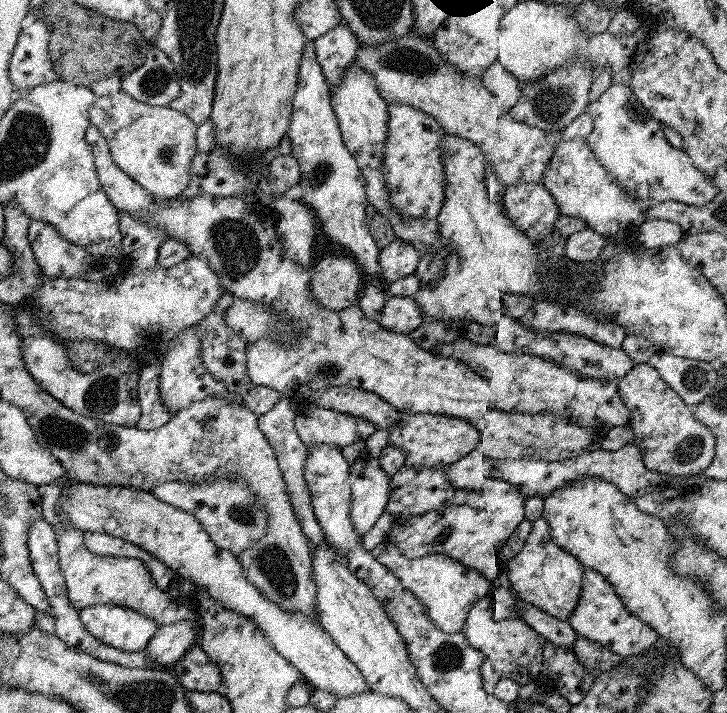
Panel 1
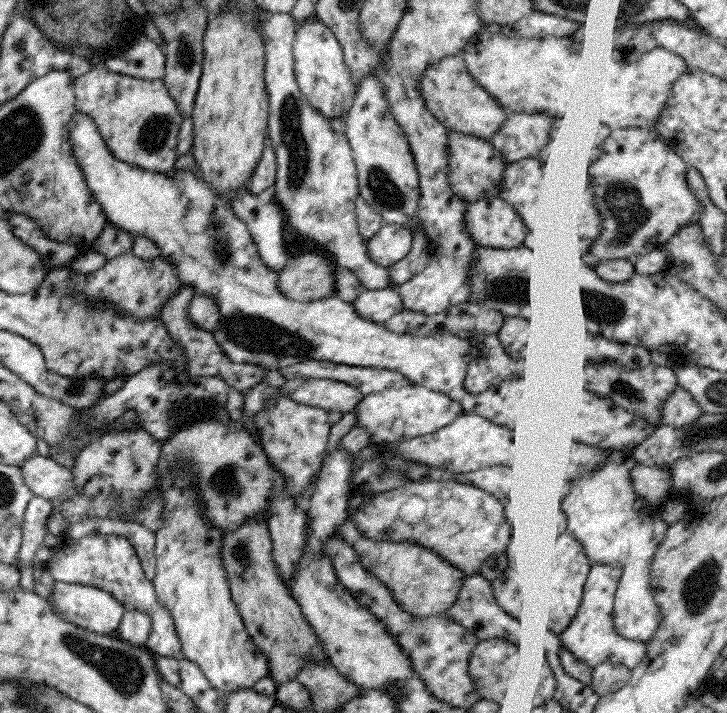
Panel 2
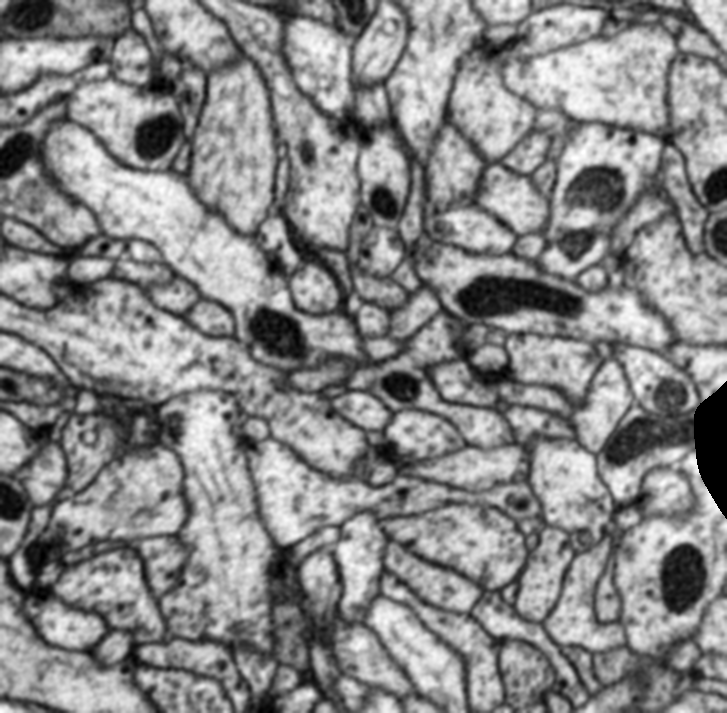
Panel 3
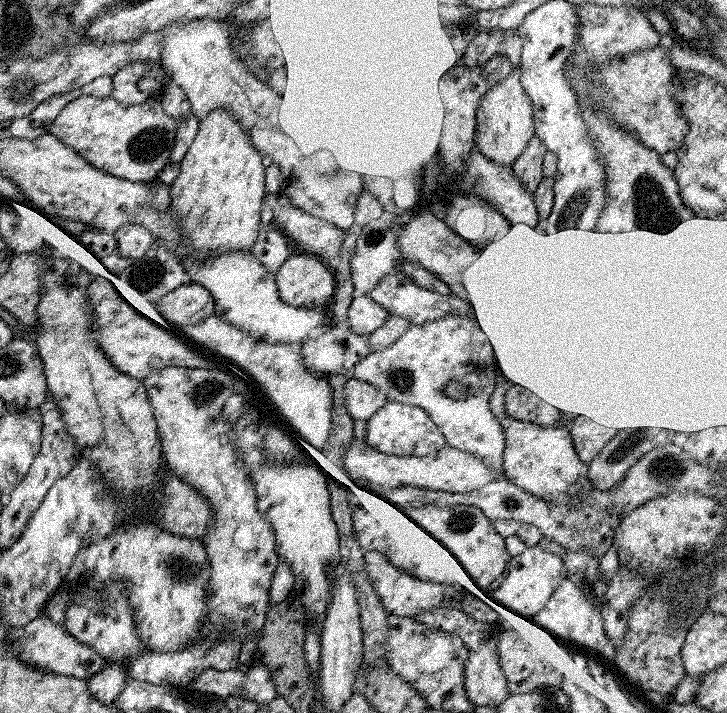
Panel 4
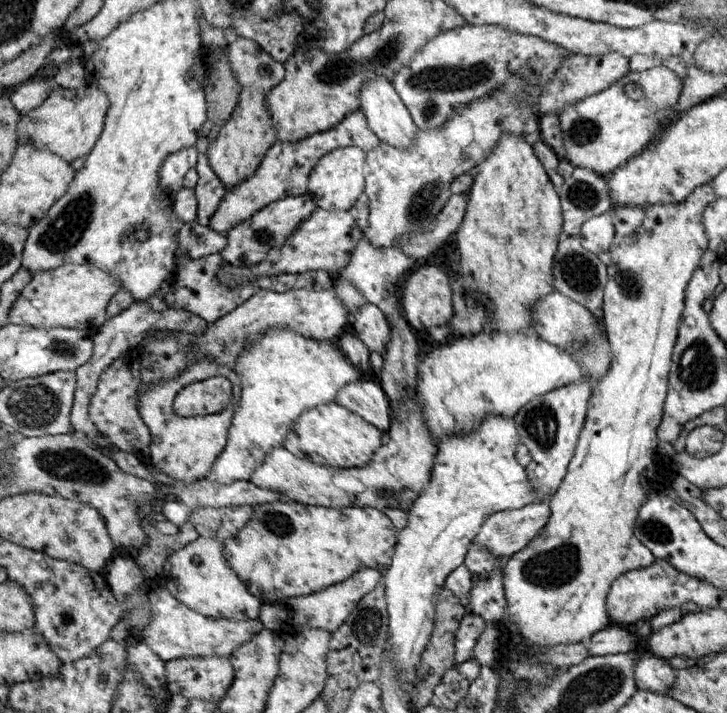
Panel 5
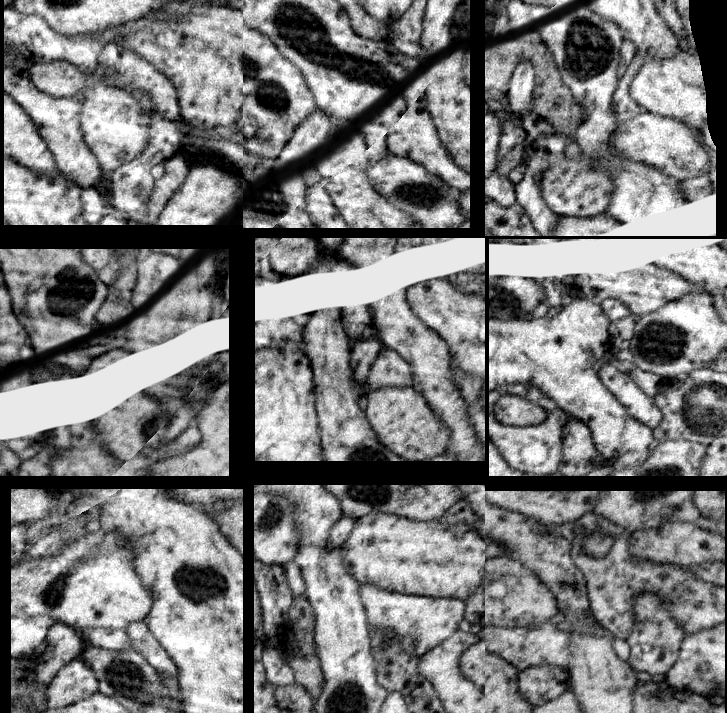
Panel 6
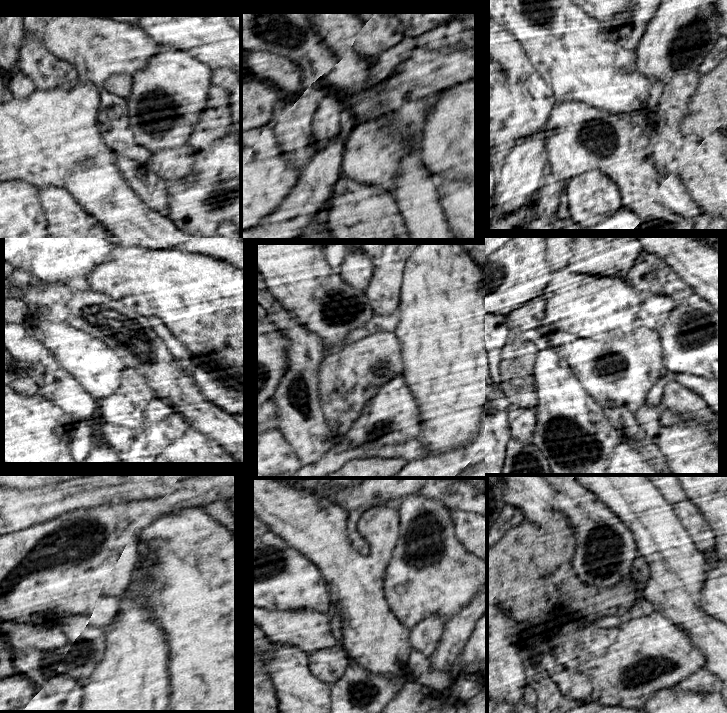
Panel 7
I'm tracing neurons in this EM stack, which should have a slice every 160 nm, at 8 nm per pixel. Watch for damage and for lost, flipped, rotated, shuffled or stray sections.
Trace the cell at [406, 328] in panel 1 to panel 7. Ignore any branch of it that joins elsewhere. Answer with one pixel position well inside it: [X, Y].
[327, 119]

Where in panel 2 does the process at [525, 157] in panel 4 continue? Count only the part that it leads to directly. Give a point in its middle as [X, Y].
[525, 136]

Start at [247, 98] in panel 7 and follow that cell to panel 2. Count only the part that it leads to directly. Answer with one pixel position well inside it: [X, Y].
[307, 280]

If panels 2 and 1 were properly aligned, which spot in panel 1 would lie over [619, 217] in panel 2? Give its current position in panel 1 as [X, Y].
[602, 195]

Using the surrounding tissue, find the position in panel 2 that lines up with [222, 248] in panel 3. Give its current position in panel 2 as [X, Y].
[204, 248]

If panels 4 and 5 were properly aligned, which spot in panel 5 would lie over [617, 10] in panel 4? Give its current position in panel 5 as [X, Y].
[128, 13]

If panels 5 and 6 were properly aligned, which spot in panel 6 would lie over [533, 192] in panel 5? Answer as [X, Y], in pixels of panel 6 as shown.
[193, 192]

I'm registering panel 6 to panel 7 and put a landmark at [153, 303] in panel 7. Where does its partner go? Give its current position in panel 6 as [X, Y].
[163, 64]

